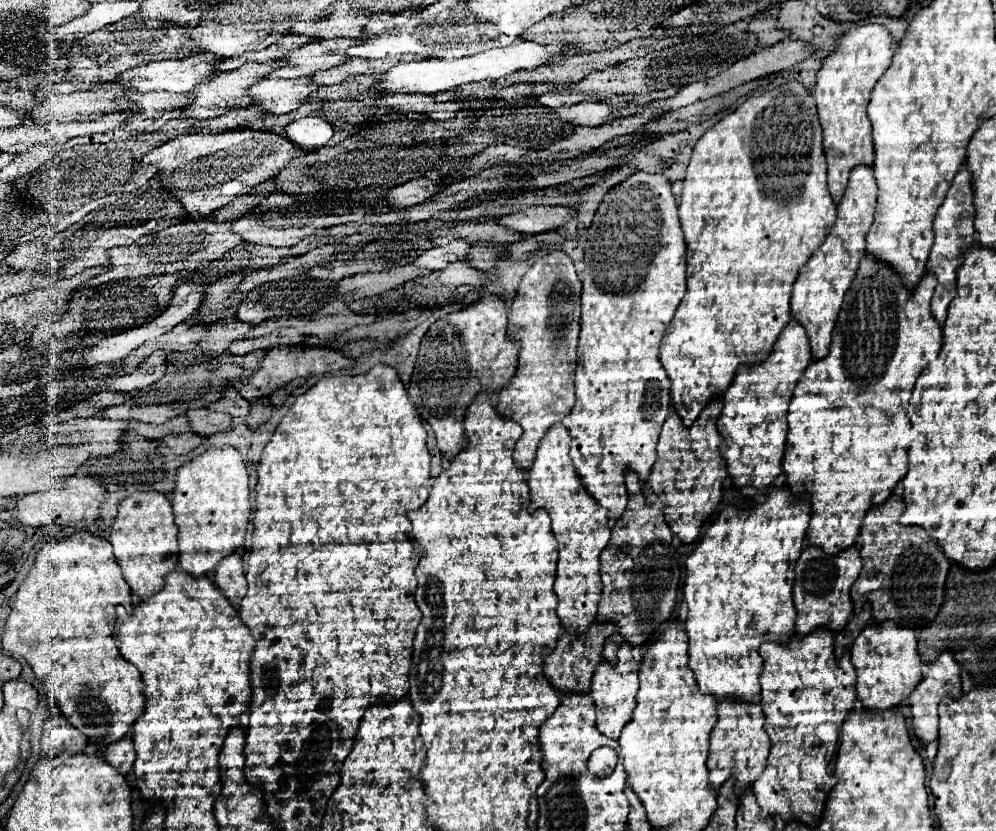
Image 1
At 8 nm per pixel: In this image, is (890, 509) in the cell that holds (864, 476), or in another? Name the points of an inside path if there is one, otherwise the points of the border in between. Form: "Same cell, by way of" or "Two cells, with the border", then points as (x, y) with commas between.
Two cells, with the border (856, 544), (865, 514), (873, 506), (882, 504), (893, 493)

